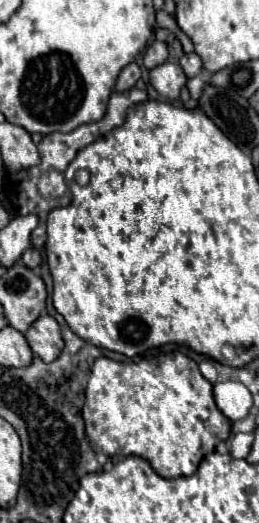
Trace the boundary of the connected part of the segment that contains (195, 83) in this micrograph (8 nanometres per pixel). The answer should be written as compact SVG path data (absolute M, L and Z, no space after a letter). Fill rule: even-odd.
M202 76L188 78L188 82L186 82L186 88L188 88L190 96L192 96L194 100L198 100L198 98L200 98L200 94L202 94L202 88L204 88L204 80L202 80Z

